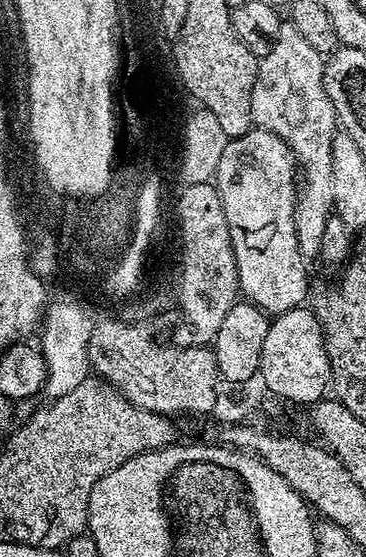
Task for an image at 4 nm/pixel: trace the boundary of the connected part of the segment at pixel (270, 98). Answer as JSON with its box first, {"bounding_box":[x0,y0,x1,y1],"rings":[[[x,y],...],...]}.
{"bounding_box":[251,26,339,262],"rings":[[[285,26],[274,40],[269,53],[260,57],[255,86],[251,90],[251,118],[254,125],[283,138],[283,142],[287,142],[287,146],[293,151],[293,157],[297,159],[300,184],[295,210],[295,238],[299,238],[299,250],[309,262],[320,257],[324,227],[327,226],[330,216],[334,215],[335,186],[331,179],[331,142],[339,130],[339,121],[331,98],[327,98],[324,74],[323,56],[302,37],[299,30]]]}

